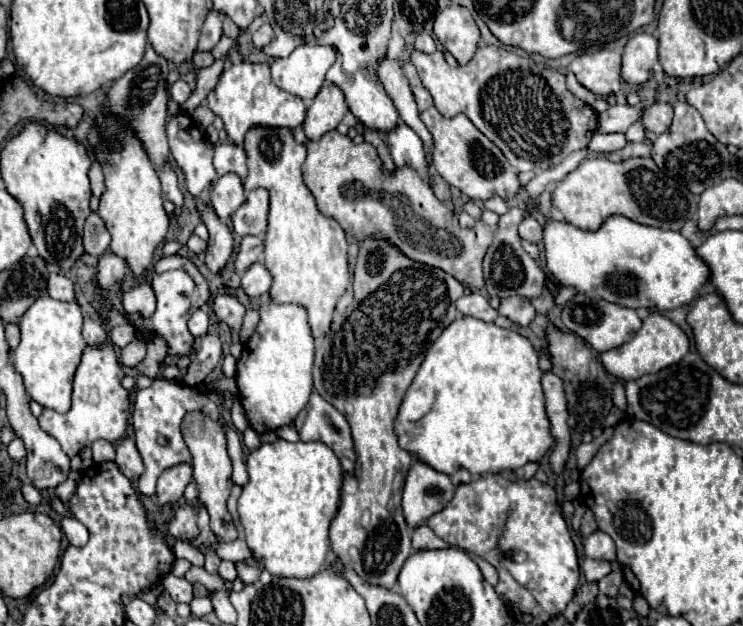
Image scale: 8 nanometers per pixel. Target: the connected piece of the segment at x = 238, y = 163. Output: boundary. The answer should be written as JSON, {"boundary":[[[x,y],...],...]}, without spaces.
{"boundary":[[[230,142],[216,144],[216,148],[214,148],[214,168],[216,168],[218,176],[236,174],[236,176],[240,176],[240,180],[246,180],[248,164],[246,164],[244,148],[230,144]]]}

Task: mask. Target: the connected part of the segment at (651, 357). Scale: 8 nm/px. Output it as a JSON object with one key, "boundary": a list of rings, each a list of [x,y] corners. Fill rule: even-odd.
{"boundary":[[[652,312],[630,342],[602,354],[602,364],[618,380],[634,380],[634,378],[640,378],[642,374],[658,372],[670,364],[676,364],[678,360],[684,358],[688,350],[690,350],[690,340],[686,332],[678,324],[674,324],[670,318],[662,316],[660,312]]]}

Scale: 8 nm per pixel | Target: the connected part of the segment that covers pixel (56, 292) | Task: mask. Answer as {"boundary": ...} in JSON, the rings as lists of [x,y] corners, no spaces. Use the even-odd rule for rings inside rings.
{"boundary":[[[50,274],[50,278],[48,278],[48,294],[50,294],[54,300],[76,302],[74,284],[72,284],[64,274]]]}

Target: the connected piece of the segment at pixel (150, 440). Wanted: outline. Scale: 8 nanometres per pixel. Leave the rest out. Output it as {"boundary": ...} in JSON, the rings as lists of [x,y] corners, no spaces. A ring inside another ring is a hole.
{"boundary":[[[158,378],[148,388],[142,388],[142,390],[136,392],[132,426],[134,426],[134,432],[136,432],[136,448],[138,448],[138,452],[144,460],[144,466],[146,466],[144,474],[138,478],[140,494],[154,496],[156,494],[156,480],[166,468],[192,460],[190,450],[184,444],[182,434],[180,434],[180,422],[182,422],[184,414],[192,412],[192,410],[200,410],[214,420],[220,418],[218,406],[208,396],[194,392],[186,384],[176,384],[176,382],[170,382],[166,378]]]}

